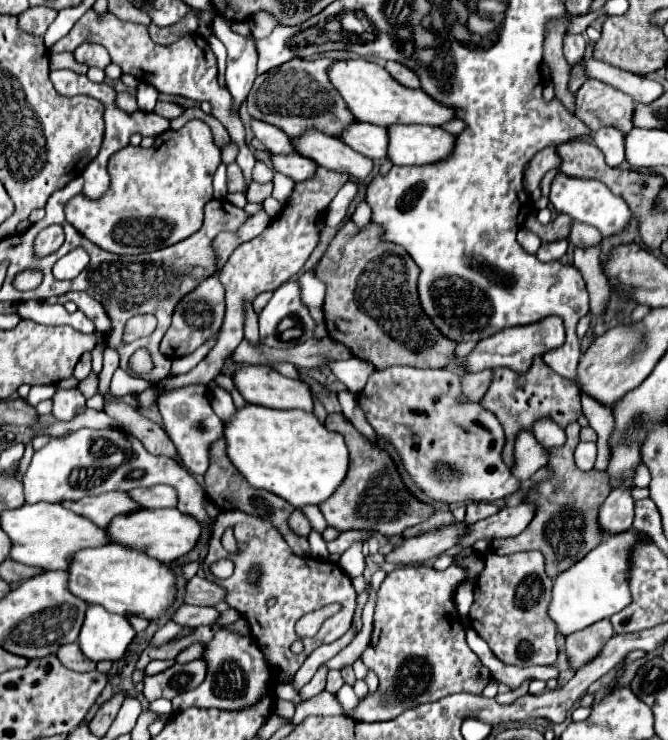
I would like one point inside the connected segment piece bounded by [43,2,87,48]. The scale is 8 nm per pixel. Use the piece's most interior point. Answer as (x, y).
(66, 20)

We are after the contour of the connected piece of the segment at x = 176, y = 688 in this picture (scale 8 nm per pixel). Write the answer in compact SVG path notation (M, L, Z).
M193 660L189 664L175 664L171 668L167 668L165 672L147 676L143 680L143 684L145 684L143 696L149 702L153 702L157 698L173 700L177 694L199 686L205 678L205 672L207 672L207 666L203 660Z

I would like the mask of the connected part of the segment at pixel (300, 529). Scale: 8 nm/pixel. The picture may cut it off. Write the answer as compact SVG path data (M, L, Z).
M295 510L295 512L291 514L291 518L289 518L287 526L289 526L289 530L291 530L291 532L295 532L295 534L299 534L299 536L307 536L307 534L309 534L309 530L311 530L309 520L307 520L299 510Z

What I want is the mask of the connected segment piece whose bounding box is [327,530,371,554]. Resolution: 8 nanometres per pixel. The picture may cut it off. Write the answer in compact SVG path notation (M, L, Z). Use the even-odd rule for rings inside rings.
M347 530L347 532L341 532L335 540L327 542L327 550L329 550L329 552L343 554L355 540L363 540L363 542L367 542L369 536L371 536L371 532L355 532L355 530Z

